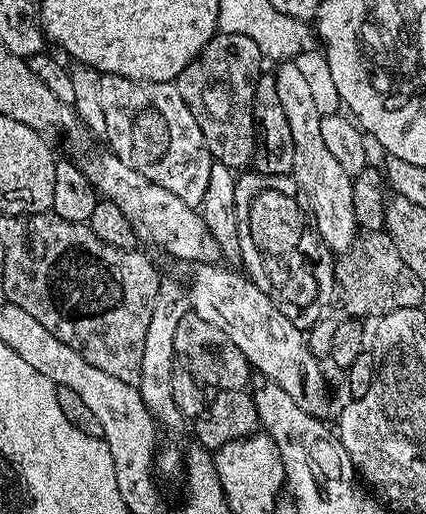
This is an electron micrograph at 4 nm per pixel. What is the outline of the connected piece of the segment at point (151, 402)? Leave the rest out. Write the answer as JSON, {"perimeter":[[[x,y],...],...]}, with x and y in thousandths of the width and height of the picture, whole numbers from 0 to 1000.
{"perimeter":[[[373,547],[366,599],[357,599],[357,625],[338,652],[338,693],[329,698],[329,739],[319,749],[347,802],[380,833],[430,827],[432,821],[423,794],[413,794],[413,778],[404,772],[404,732],[413,718],[413,636],[448,603],[446,574],[434,554]]]}

